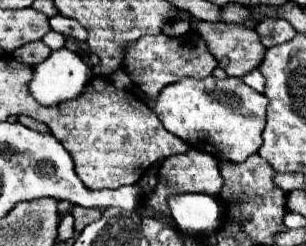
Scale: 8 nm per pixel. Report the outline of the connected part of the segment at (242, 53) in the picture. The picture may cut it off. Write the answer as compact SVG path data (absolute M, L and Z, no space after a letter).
M204 21L198 25L198 33L218 61L218 67L230 77L244 77L246 73L258 69L264 59L266 47L260 43L260 37L252 27L224 21Z

